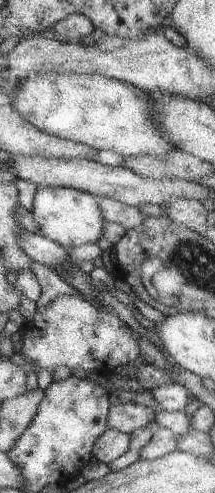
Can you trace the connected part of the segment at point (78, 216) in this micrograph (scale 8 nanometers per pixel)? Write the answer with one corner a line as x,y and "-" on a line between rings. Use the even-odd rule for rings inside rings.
45,186
33,195
31,214
41,234
65,250
84,243
95,243
102,232
103,218
98,206
99,197
70,187

